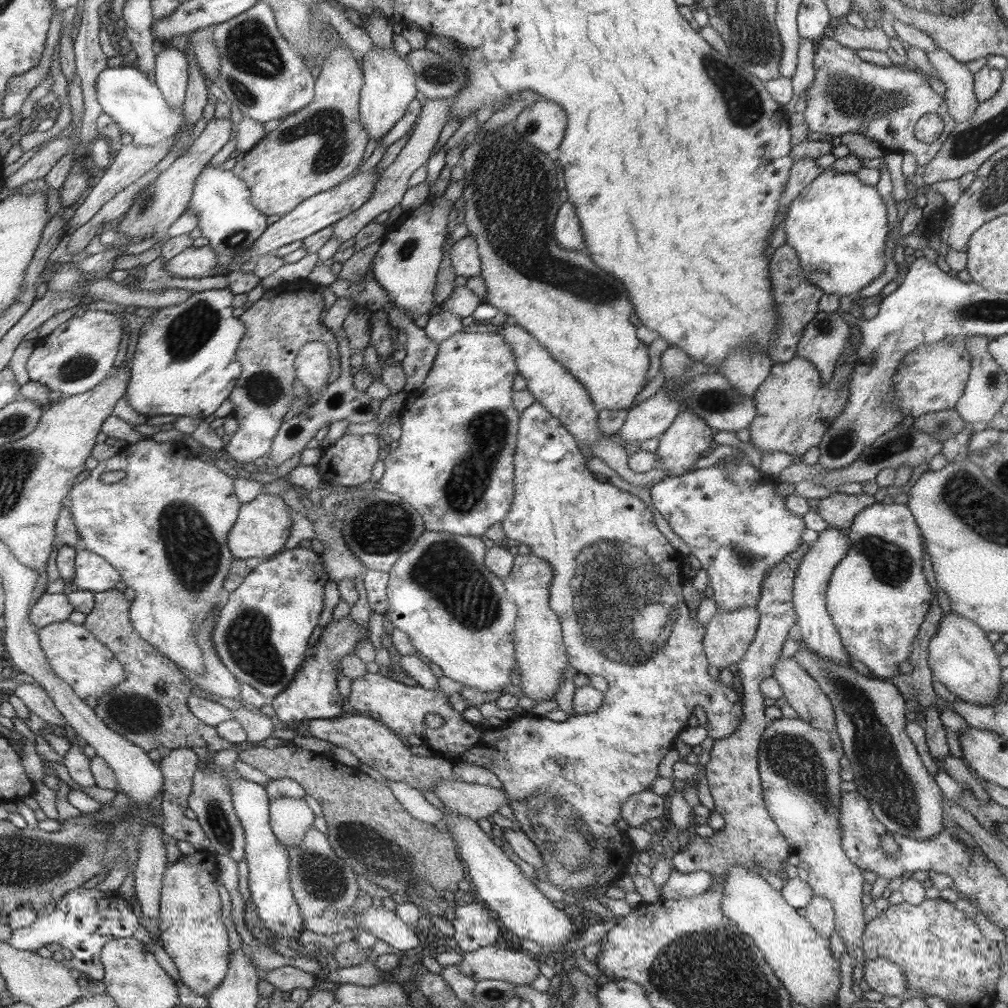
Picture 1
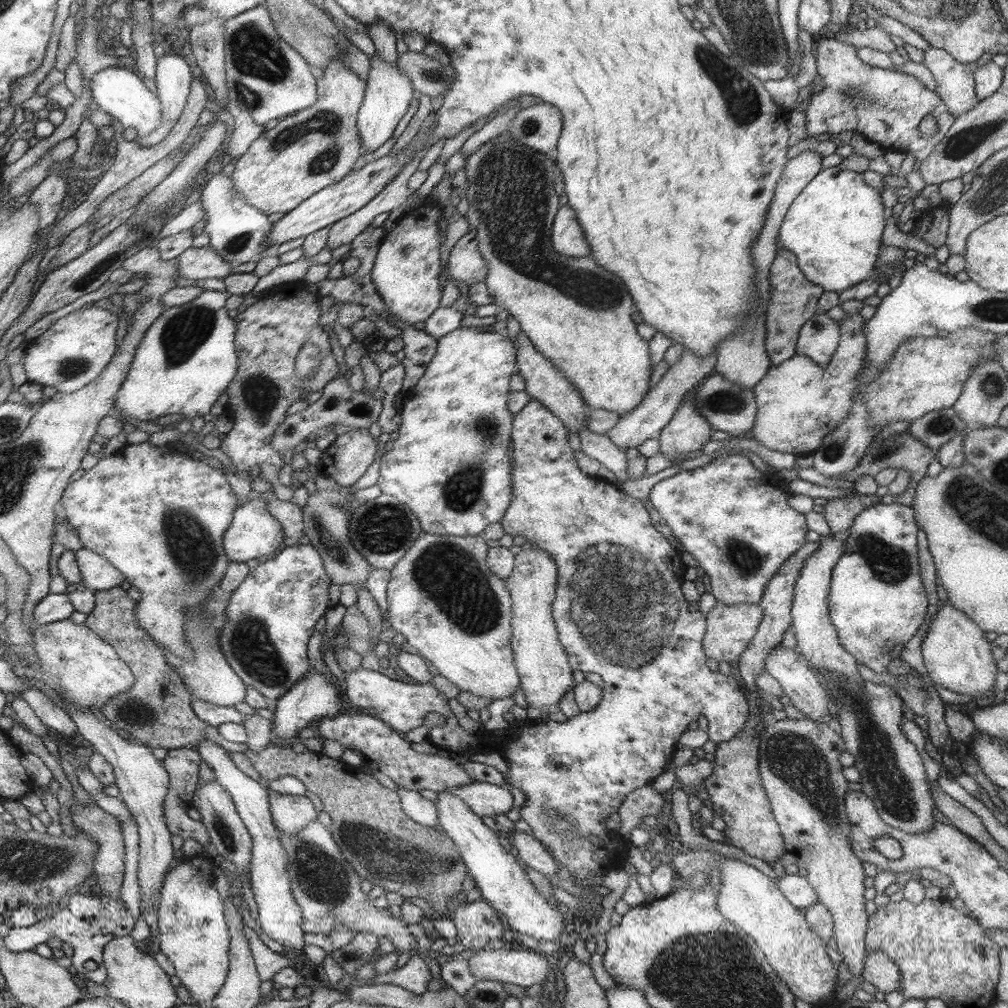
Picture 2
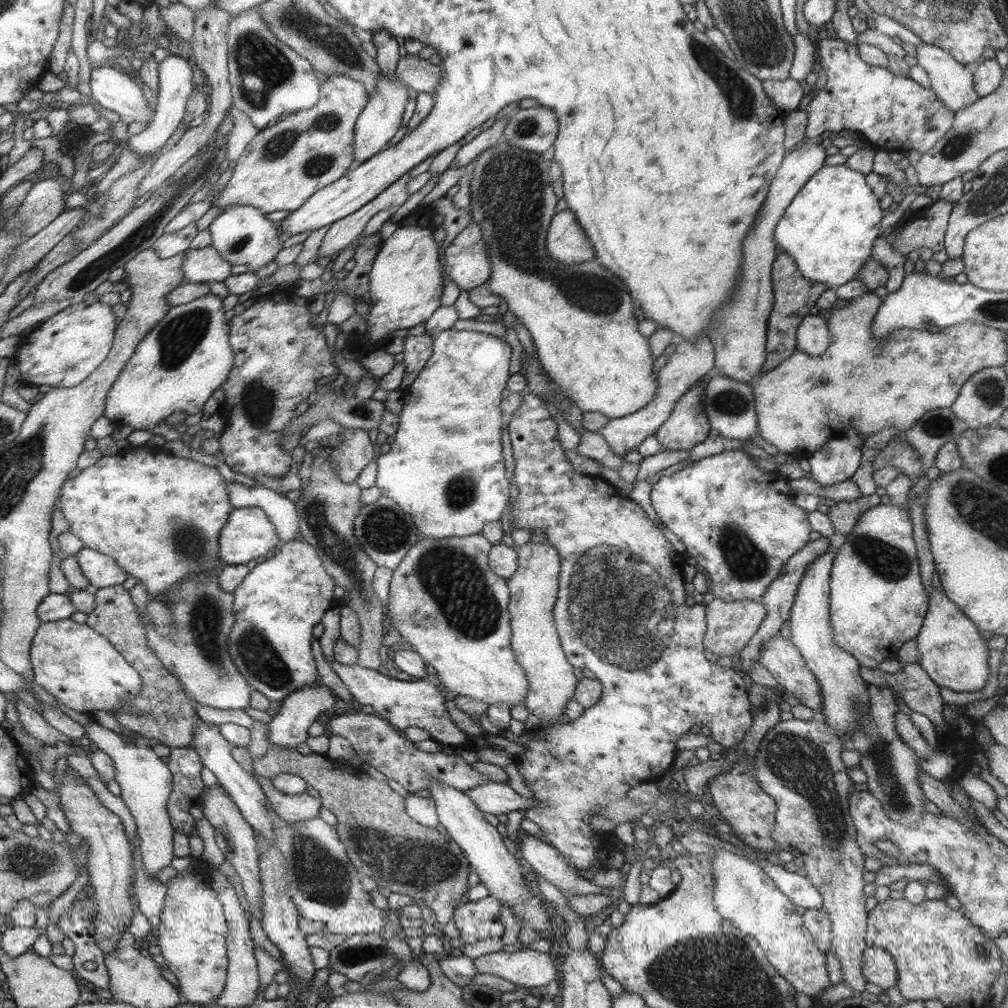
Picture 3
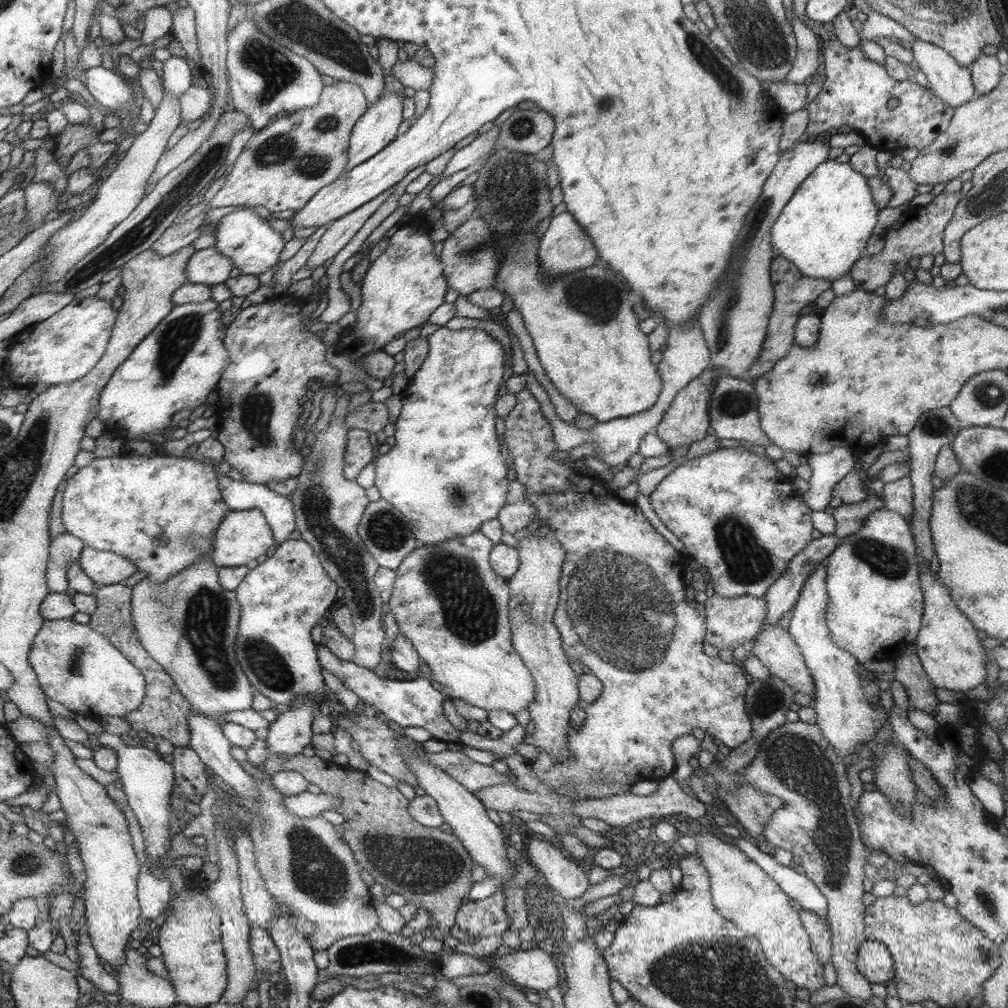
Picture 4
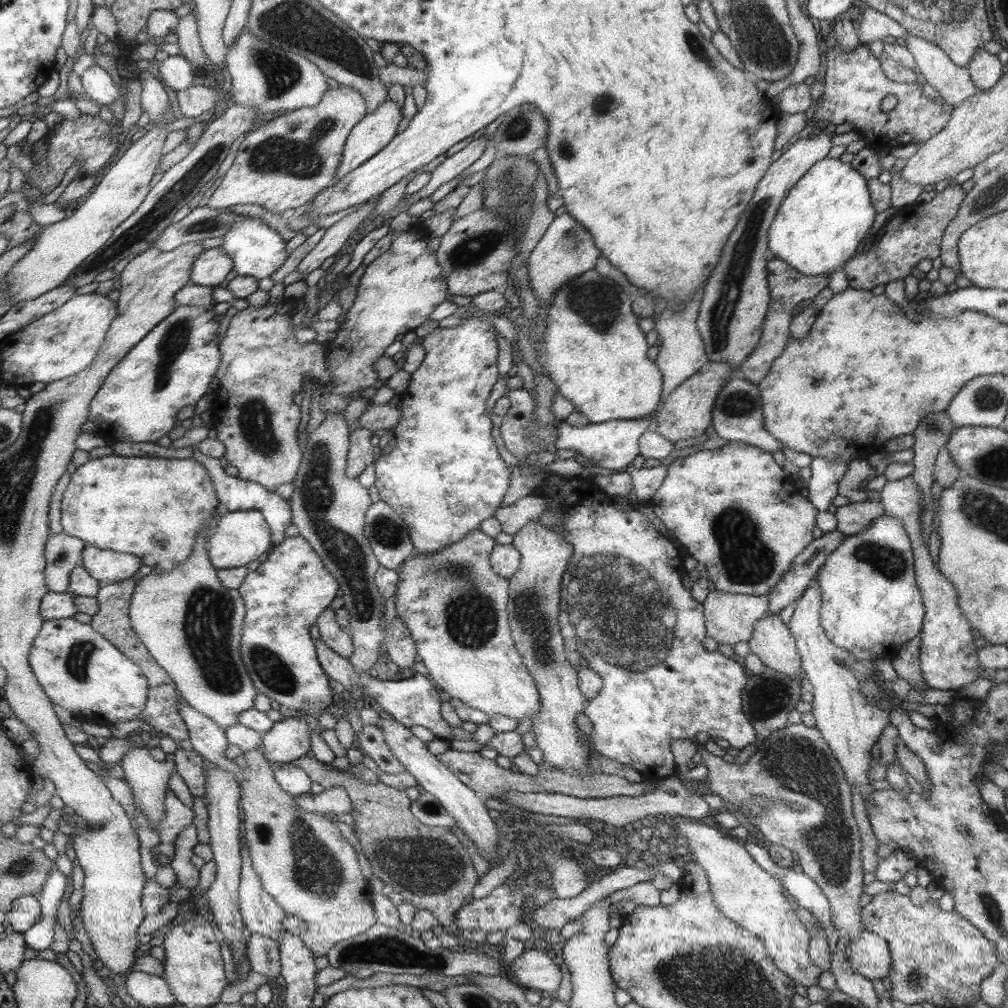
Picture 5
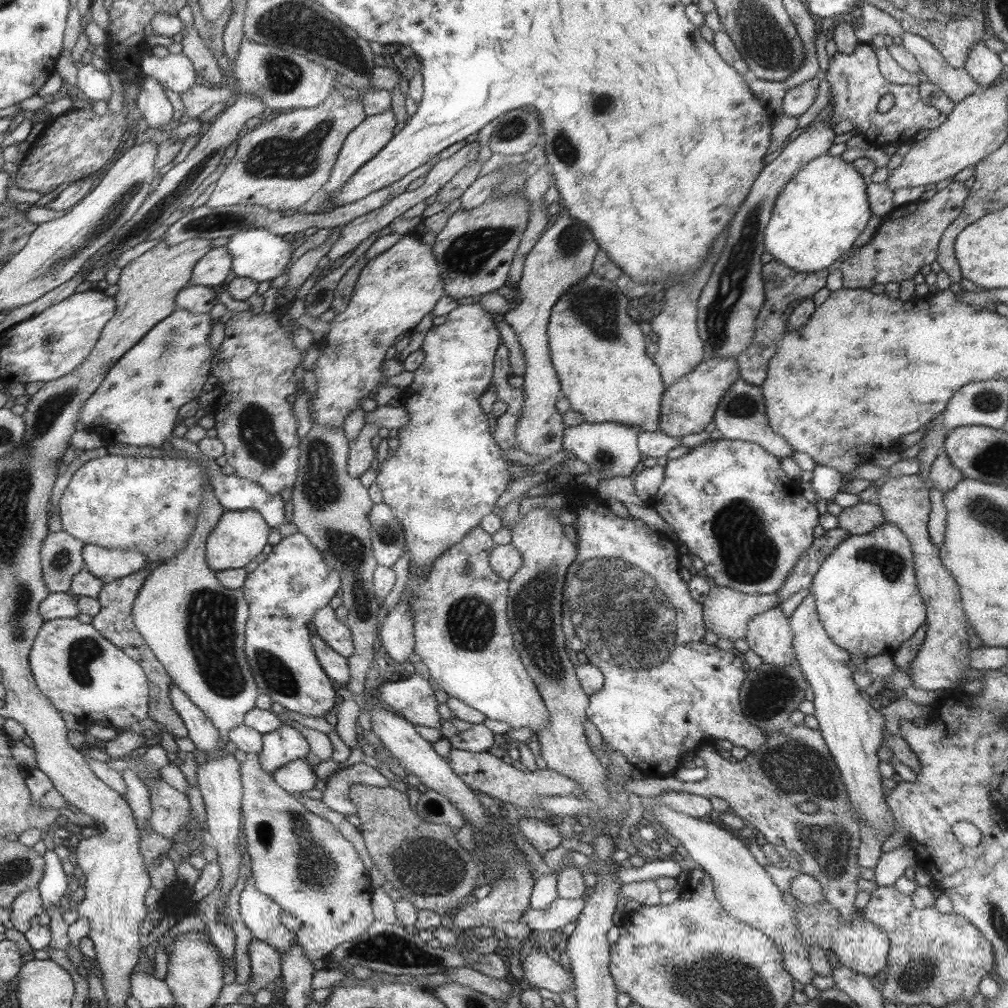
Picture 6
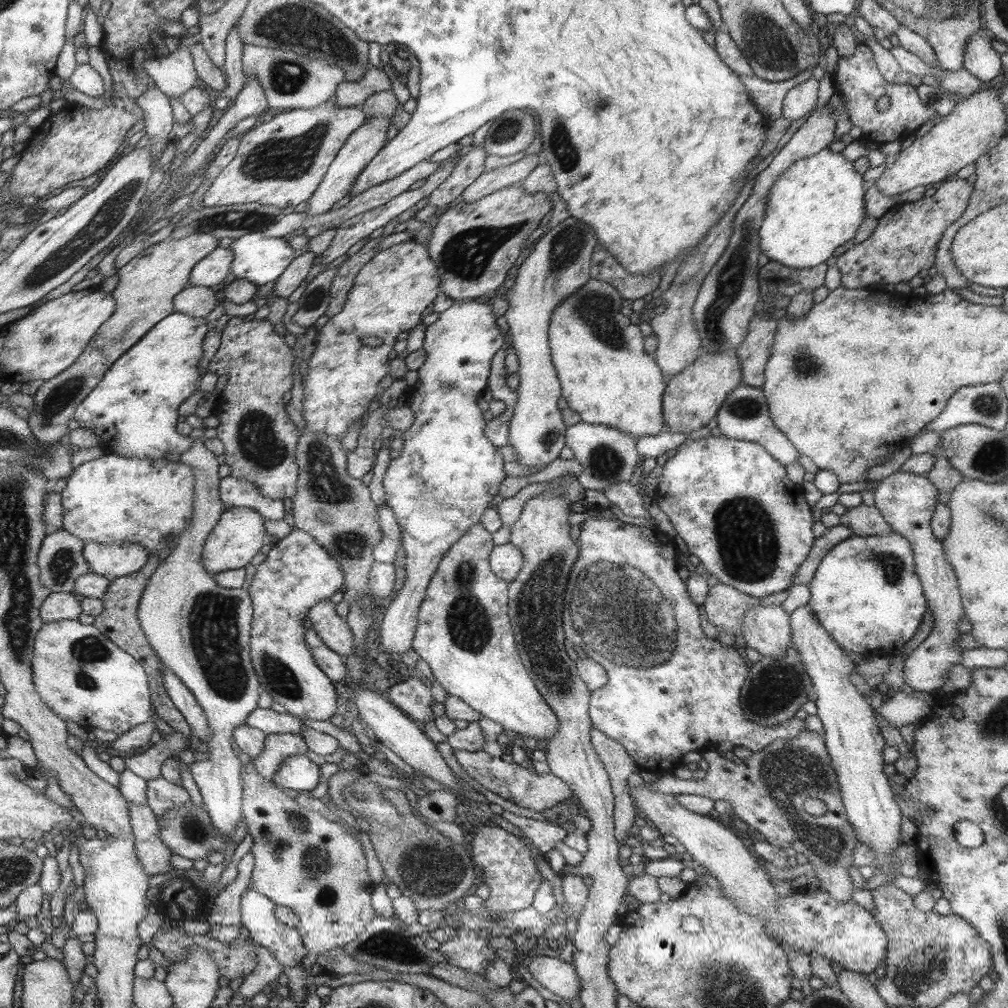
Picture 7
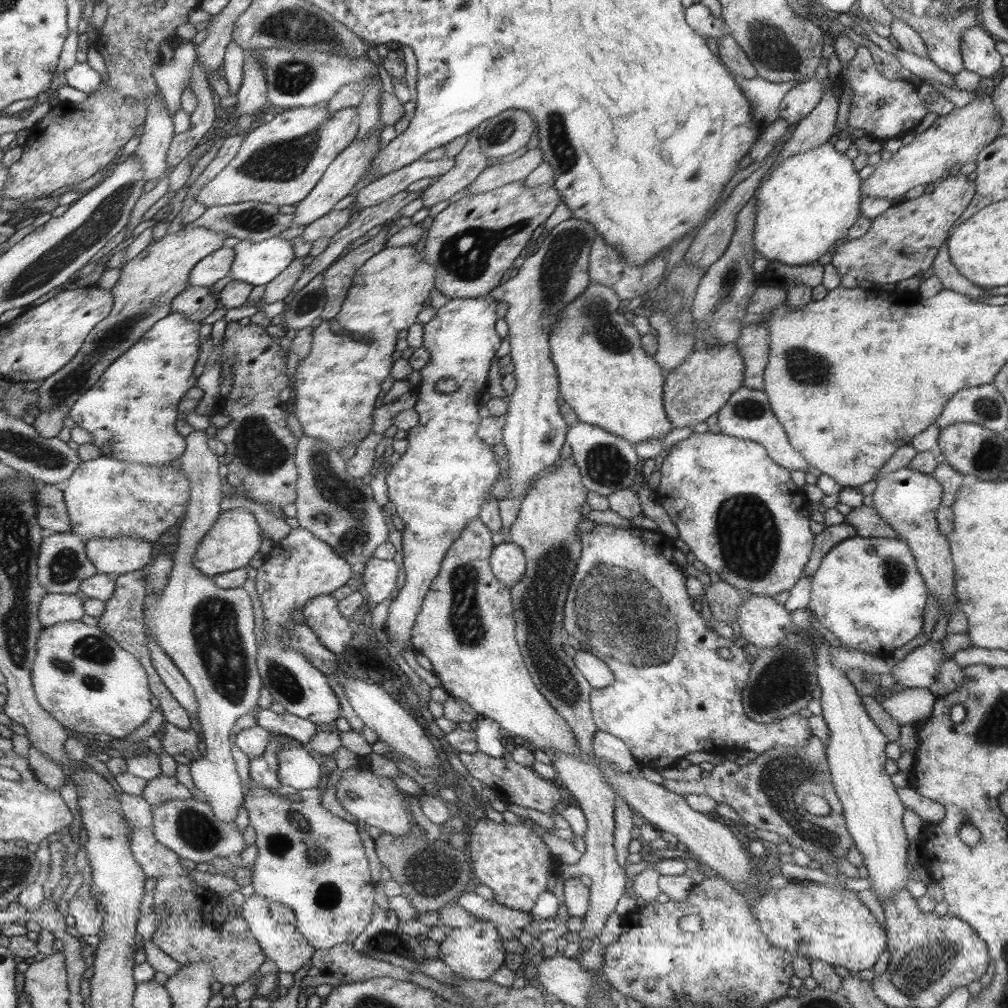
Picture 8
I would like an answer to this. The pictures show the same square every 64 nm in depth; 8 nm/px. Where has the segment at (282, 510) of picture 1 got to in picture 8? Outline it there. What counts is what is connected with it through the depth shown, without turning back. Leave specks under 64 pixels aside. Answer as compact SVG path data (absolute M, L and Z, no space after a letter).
M236 508L224 511L216 525L208 531L208 535L199 545L192 566L202 571L204 575L214 576L228 573L240 568L248 568L252 556L260 550L262 530L259 520L251 511Z

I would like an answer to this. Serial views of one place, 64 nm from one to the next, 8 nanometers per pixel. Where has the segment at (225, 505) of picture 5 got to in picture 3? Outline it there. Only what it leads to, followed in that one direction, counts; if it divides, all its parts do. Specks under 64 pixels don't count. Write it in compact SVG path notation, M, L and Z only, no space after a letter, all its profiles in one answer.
M227 482L226 488L228 488L228 500L232 506L236 506L236 509L258 506L274 524L280 540L284 540L286 544L296 539L300 533L296 503L282 494L277 494L274 489L264 488L262 485L247 488L241 483Z

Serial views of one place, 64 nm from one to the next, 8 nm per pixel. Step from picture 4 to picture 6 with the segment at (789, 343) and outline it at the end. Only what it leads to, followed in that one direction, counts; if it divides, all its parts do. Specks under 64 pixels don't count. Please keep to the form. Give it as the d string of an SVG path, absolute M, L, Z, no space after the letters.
M772 259L764 265L763 281L768 282L768 294L756 321L755 340L752 341L751 346L737 355L736 358L739 363L740 378L757 387L767 380L767 370L771 358L779 352L779 342L784 338L788 329L787 320L784 320L784 314L786 314L788 306L792 302L796 302L796 300L812 298L821 289L824 289L826 287L826 278L828 278L830 272L831 270L808 273L797 271L776 259Z

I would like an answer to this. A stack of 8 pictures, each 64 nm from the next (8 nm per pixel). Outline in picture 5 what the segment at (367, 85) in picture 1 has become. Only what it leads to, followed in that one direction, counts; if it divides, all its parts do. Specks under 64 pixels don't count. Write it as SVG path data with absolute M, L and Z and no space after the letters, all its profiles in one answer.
M386 99L374 112L369 112L348 137L344 146L343 162L339 166L334 181L346 177L354 169L371 161L383 149L391 145L391 141L398 134L398 124L404 114L400 104L395 100Z

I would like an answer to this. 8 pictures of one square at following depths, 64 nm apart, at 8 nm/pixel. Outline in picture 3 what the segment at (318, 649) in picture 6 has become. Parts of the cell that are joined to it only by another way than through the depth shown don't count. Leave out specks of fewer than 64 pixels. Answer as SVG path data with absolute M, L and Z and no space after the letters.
M330 662L326 663L332 667L332 670L338 674L346 688L350 691L354 701L358 701L362 706L372 706L376 715L387 720L397 730L403 733L410 726L422 728L434 742L442 746L448 744L456 749L469 748L469 735L462 731L446 711L446 699L442 695L441 688L432 684L428 678L418 679L416 681L407 681L403 678L386 678L384 674L370 670L368 667L360 666L358 663L344 666L343 663Z

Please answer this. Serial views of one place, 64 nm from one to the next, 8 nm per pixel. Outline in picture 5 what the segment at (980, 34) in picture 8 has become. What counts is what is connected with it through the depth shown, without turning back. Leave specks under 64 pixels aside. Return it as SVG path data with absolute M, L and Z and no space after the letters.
M980 50L967 66L972 82L978 91L990 91L1002 80L1002 64L998 56Z

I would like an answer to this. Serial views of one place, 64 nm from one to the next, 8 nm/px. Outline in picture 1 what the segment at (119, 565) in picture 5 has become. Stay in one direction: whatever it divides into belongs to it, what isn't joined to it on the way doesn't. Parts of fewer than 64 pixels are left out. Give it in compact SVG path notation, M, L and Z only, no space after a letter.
M86 549L79 552L77 564L73 583L79 586L79 590L108 592L123 581L123 575L106 558L94 551Z

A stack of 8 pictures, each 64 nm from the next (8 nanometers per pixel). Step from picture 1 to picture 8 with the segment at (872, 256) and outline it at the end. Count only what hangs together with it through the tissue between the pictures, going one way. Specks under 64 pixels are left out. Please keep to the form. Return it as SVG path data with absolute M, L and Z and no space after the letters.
M822 144L815 150L796 154L780 163L771 175L759 184L756 197L757 217L755 224L755 245L762 257L788 266L811 265L832 250L840 240L846 240L846 232L860 218L860 200L863 186L852 160L842 152L836 152L834 145Z

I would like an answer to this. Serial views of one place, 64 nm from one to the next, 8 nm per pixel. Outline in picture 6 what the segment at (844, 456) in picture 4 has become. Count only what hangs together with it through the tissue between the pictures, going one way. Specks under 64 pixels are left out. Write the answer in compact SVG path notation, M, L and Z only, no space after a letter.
M816 463L811 484L818 499L816 506L820 508L820 514L825 514L829 503L843 489L843 474L832 467Z

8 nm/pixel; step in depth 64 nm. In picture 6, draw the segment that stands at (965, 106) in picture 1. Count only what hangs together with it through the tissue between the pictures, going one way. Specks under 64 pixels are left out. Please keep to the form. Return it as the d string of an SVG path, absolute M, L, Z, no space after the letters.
M908 32L902 33L900 38L902 46L916 58L928 81L939 86L954 104L979 92L978 83L968 75L965 68L952 68L953 66L944 60L944 56L936 50L934 44Z

